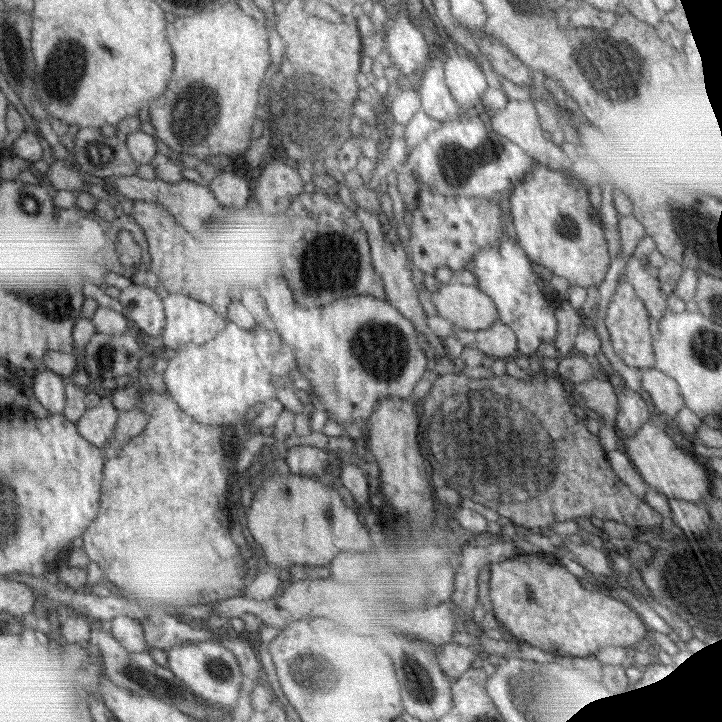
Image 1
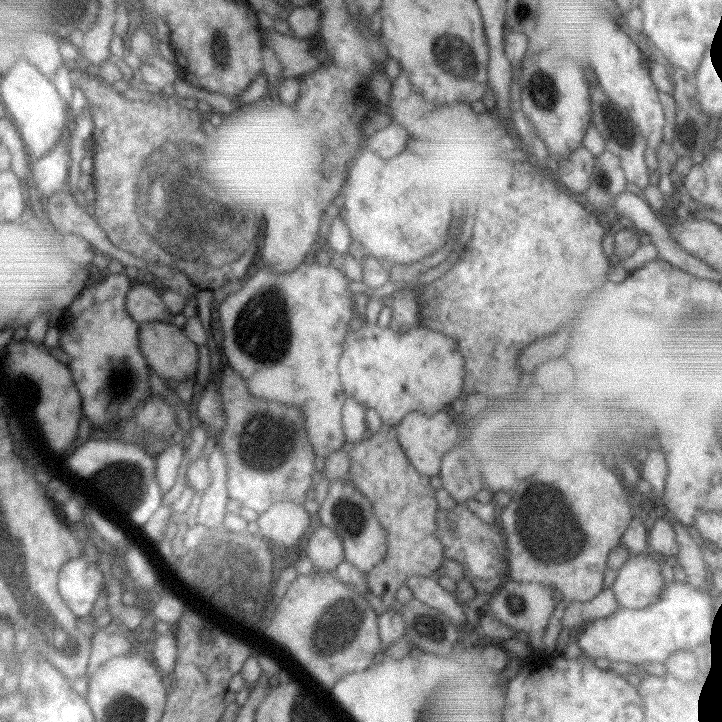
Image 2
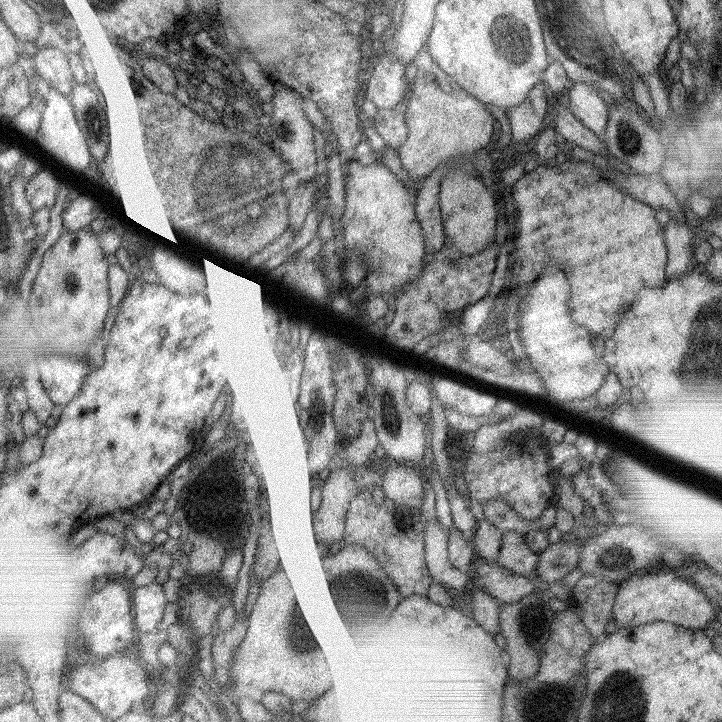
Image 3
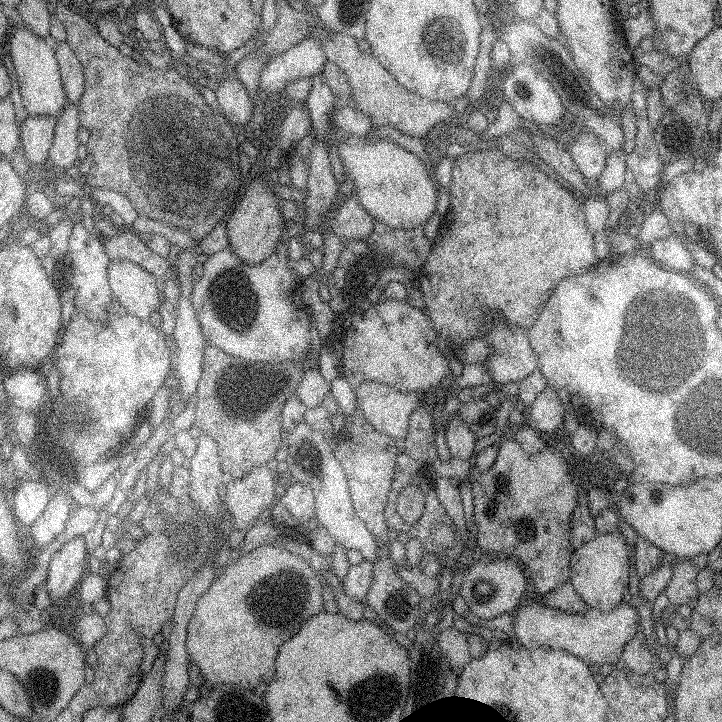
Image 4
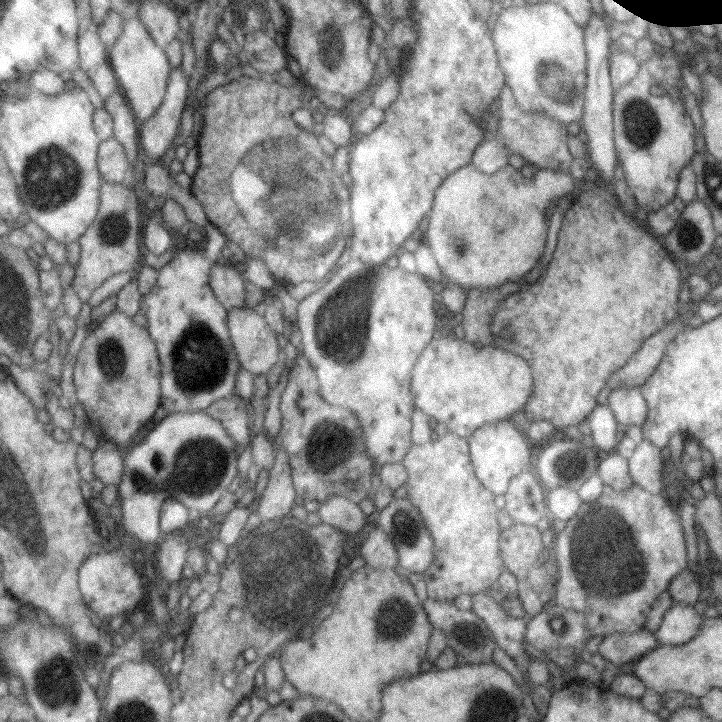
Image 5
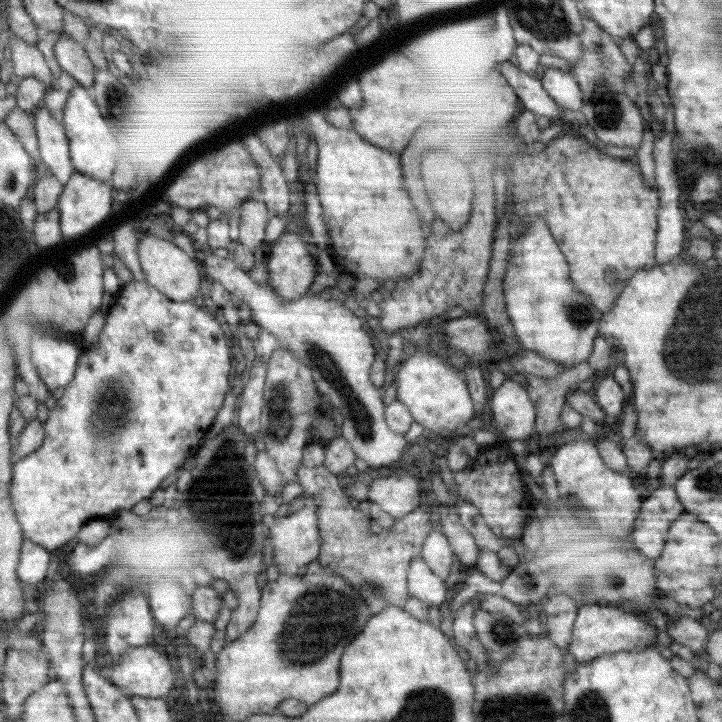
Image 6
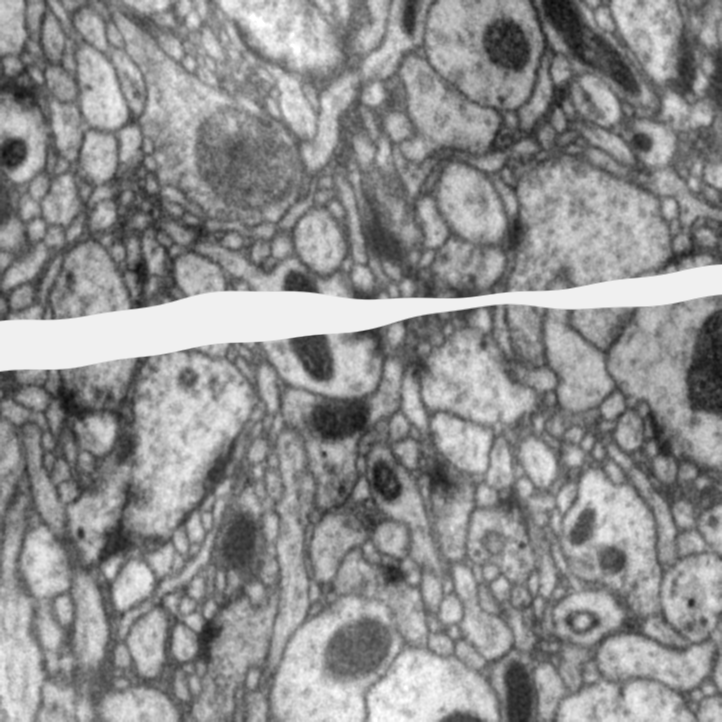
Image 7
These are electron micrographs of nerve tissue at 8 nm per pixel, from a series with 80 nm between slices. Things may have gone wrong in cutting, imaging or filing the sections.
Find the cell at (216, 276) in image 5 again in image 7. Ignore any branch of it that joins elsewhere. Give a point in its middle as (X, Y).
(335, 356)

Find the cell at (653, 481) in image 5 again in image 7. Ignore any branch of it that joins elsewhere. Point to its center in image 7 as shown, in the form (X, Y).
(628, 432)

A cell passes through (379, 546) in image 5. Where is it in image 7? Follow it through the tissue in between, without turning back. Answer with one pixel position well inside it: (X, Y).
(391, 538)

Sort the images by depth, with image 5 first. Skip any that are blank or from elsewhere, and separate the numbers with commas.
5, 2, 1, 4, 7, 3, 6

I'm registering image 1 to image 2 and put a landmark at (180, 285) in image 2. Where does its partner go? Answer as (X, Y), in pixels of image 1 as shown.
(472, 367)

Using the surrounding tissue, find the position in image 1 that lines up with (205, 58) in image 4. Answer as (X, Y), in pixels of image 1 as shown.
(518, 545)

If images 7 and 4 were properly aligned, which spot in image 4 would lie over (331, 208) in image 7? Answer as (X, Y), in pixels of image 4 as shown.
(261, 204)

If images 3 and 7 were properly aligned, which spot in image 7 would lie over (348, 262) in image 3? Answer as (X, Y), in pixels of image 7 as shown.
(358, 235)

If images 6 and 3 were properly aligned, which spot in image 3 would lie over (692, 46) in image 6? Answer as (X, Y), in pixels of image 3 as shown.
(708, 65)

